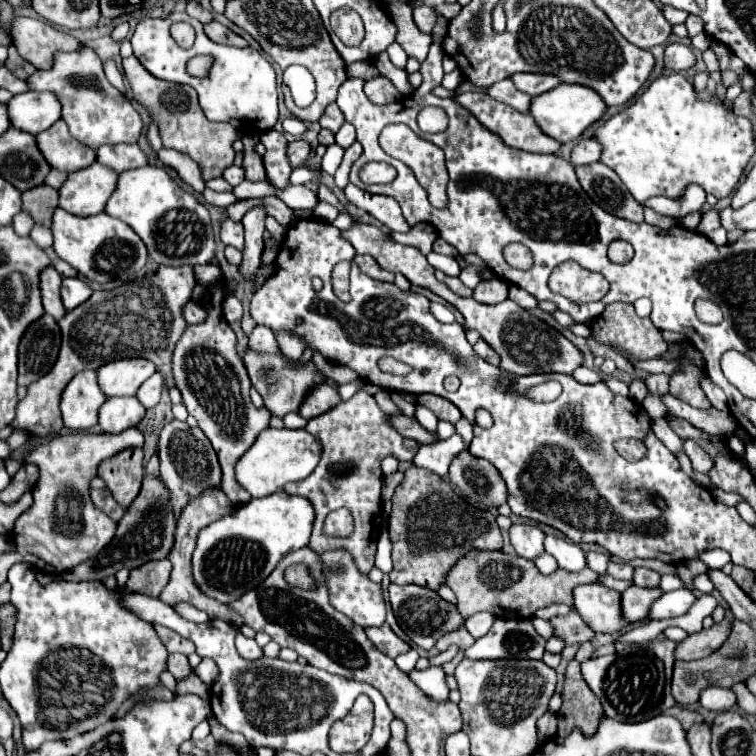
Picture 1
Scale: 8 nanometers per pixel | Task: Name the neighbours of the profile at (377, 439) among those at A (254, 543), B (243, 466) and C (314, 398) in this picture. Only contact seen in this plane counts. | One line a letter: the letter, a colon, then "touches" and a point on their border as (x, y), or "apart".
A: touches (312, 506)
B: touches (319, 460)
C: touches (324, 412)

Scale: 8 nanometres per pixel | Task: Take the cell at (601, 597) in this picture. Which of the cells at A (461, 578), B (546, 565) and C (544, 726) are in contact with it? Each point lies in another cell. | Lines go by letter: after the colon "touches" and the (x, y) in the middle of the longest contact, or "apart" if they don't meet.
A: touches (577, 586)
B: apart
C: apart

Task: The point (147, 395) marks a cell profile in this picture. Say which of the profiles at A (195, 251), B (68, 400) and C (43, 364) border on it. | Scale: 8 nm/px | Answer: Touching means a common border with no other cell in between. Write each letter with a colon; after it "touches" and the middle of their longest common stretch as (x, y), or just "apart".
A: apart
B: apart
C: apart

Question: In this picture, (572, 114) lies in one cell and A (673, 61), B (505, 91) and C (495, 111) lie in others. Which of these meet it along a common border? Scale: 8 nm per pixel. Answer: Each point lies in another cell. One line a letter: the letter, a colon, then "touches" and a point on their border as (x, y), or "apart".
A: apart
B: touches (530, 105)
C: touches (542, 129)

